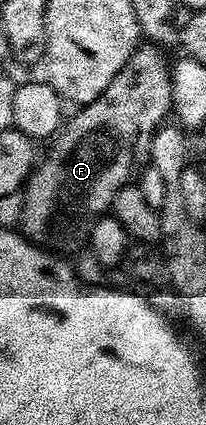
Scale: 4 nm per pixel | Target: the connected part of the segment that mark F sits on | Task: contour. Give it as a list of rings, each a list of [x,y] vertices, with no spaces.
[[[139,46],[131,54],[131,58],[123,66],[123,70],[119,70],[119,74],[115,74],[115,78],[111,78],[111,86],[107,86],[107,90],[103,90],[103,94],[99,94],[97,100],[92,100],[90,104],[78,107],[73,117],[64,121],[63,127],[58,131],[55,139],[52,141],[53,149],[45,156],[45,161],[38,163],[34,167],[33,172],[23,189],[23,197],[25,196],[25,205],[21,208],[21,225],[20,231],[28,236],[30,240],[44,246],[46,249],[52,250],[57,254],[69,254],[65,252],[77,252],[81,247],[85,248],[90,243],[92,228],[98,219],[104,217],[106,213],[113,207],[113,199],[115,194],[119,194],[119,190],[130,183],[149,164],[149,147],[151,146],[151,138],[162,124],[166,123],[167,117],[170,115],[173,107],[173,73],[171,71],[170,61],[165,61],[165,56],[160,47],[157,46]]]

